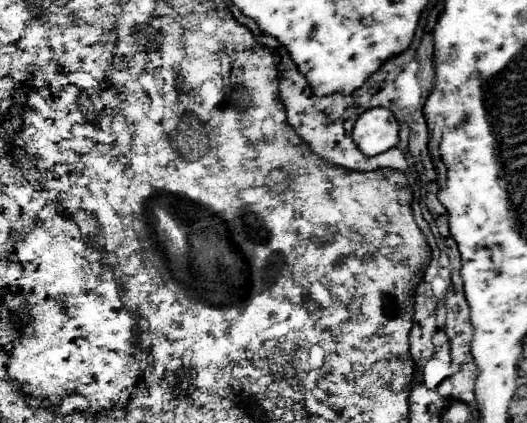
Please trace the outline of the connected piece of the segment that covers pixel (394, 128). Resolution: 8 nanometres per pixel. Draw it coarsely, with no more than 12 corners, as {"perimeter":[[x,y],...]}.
{"perimeter":[[388,108],[366,110],[352,138],[366,156],[398,144]]}

